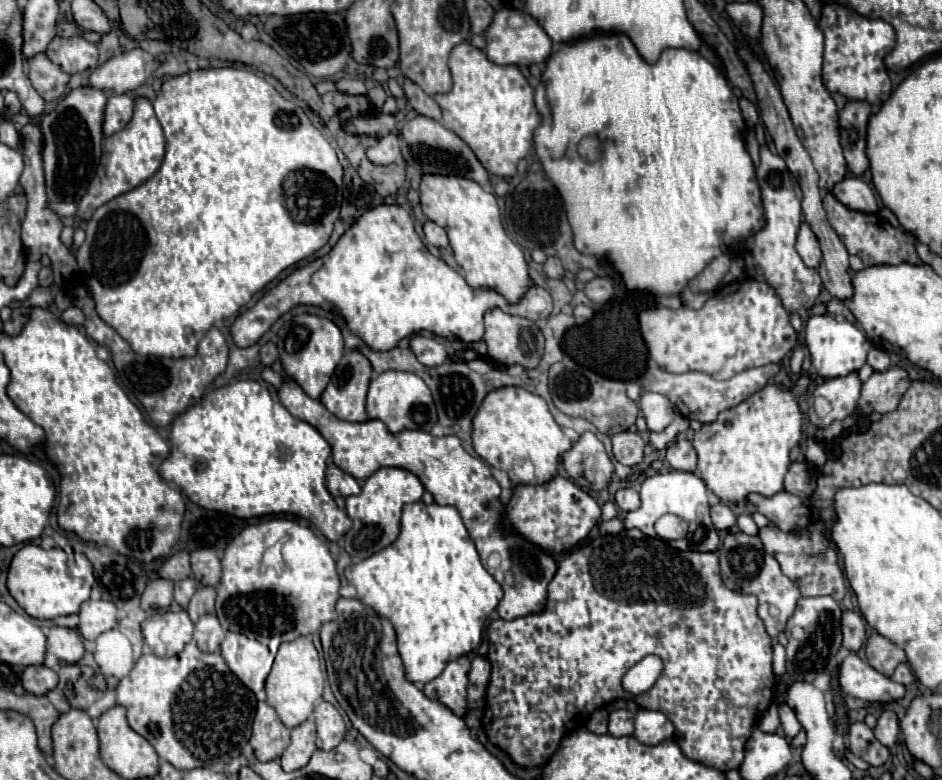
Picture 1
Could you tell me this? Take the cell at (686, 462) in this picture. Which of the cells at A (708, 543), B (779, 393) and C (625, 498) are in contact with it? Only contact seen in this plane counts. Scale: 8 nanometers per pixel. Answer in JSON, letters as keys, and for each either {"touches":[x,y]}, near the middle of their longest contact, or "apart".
{"A":{"touches":[682,470]},"B":{"touches":[696,453]},"C":"apart"}

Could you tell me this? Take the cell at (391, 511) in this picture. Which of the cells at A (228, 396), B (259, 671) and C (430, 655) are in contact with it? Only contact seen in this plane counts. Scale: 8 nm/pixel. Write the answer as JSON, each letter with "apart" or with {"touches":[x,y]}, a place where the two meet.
{"A":{"touches":[350,524]},"B":"apart","C":{"touches":[398,532]}}

